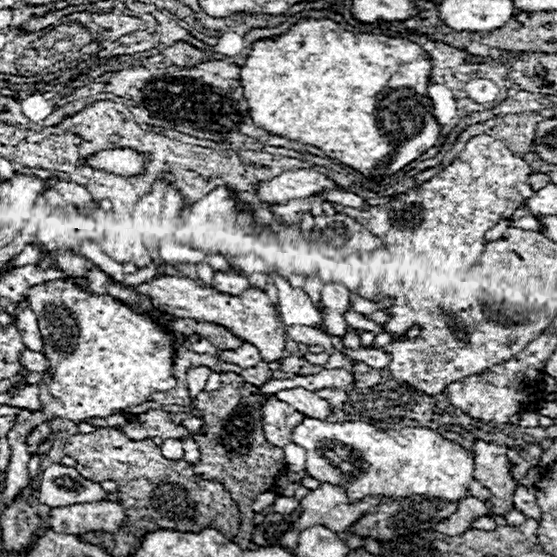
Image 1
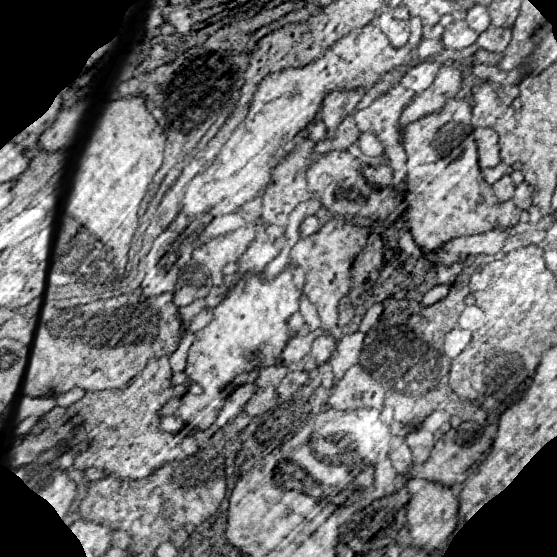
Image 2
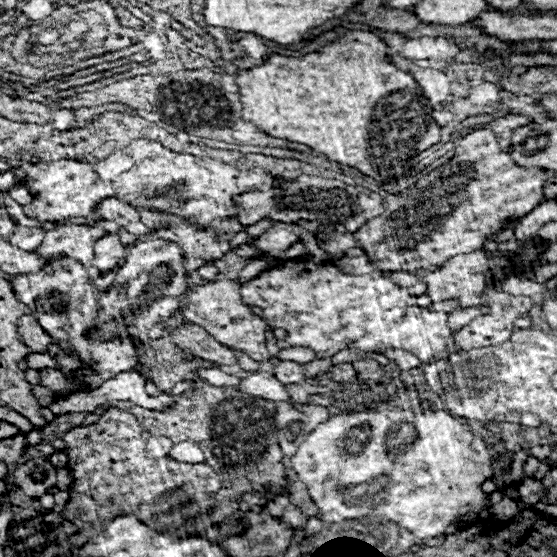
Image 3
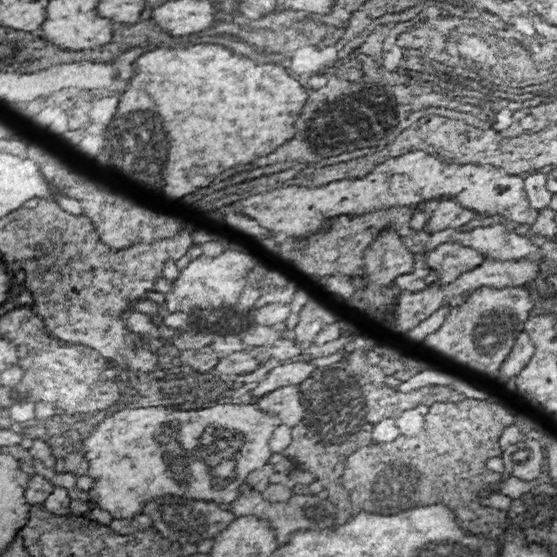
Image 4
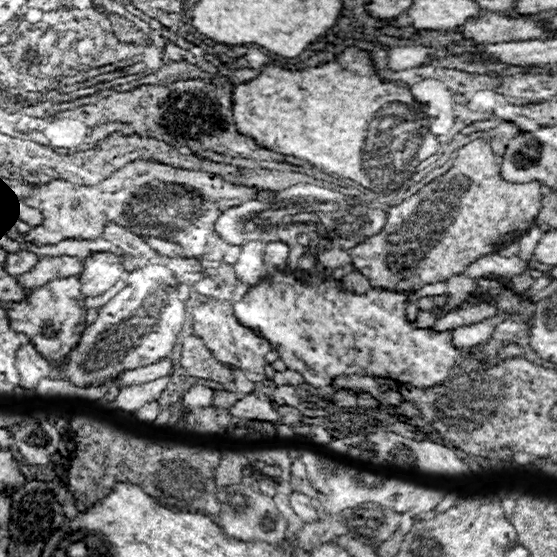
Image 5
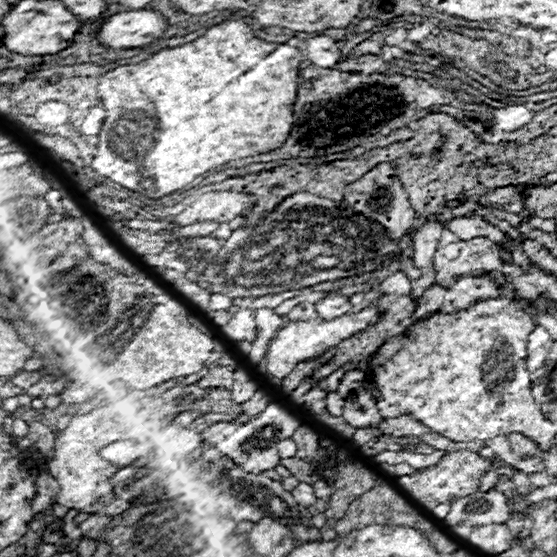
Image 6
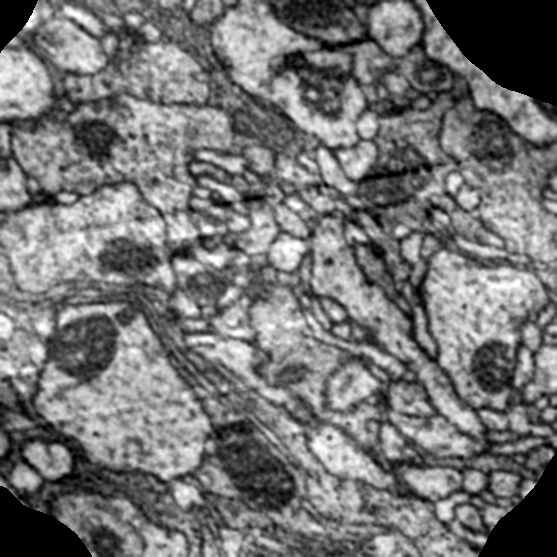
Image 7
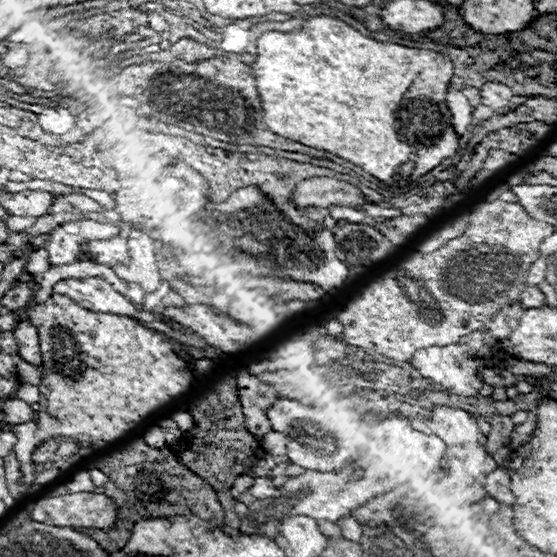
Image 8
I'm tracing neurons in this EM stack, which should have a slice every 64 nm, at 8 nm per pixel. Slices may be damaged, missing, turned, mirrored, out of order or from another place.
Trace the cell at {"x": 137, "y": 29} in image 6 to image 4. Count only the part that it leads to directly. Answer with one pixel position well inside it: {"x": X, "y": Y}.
{"x": 183, "y": 17}

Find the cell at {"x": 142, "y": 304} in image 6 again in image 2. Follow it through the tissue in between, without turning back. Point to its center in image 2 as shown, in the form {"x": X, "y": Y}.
{"x": 122, "y": 422}

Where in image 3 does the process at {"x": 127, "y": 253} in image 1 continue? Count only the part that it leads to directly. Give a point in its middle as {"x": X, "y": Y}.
{"x": 78, "y": 241}

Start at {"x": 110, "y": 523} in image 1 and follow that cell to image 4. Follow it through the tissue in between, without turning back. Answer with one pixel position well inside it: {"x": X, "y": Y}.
{"x": 514, "y": 487}

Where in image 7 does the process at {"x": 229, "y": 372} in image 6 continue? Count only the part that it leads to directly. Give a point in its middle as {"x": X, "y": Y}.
{"x": 261, "y": 158}

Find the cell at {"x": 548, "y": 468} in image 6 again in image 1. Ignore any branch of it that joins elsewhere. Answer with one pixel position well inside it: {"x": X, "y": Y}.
{"x": 4, "y": 456}

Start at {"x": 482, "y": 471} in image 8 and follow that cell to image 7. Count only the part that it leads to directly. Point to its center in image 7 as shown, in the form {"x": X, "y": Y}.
{"x": 209, "y": 4}

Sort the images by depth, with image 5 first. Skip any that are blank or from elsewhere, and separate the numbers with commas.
5, 3, 2, 4, 7, 1, 8, 6

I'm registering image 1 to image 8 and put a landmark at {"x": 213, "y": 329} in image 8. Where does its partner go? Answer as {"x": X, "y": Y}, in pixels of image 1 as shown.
{"x": 200, "y": 302}

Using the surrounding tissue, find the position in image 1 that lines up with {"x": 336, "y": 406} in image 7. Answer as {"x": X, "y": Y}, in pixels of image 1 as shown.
{"x": 152, "y": 202}

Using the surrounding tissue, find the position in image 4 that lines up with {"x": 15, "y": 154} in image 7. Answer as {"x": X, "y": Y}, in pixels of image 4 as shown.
{"x": 1, "y": 219}

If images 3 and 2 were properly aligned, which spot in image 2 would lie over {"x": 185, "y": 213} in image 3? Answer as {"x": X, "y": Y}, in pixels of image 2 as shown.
{"x": 283, "y": 163}

